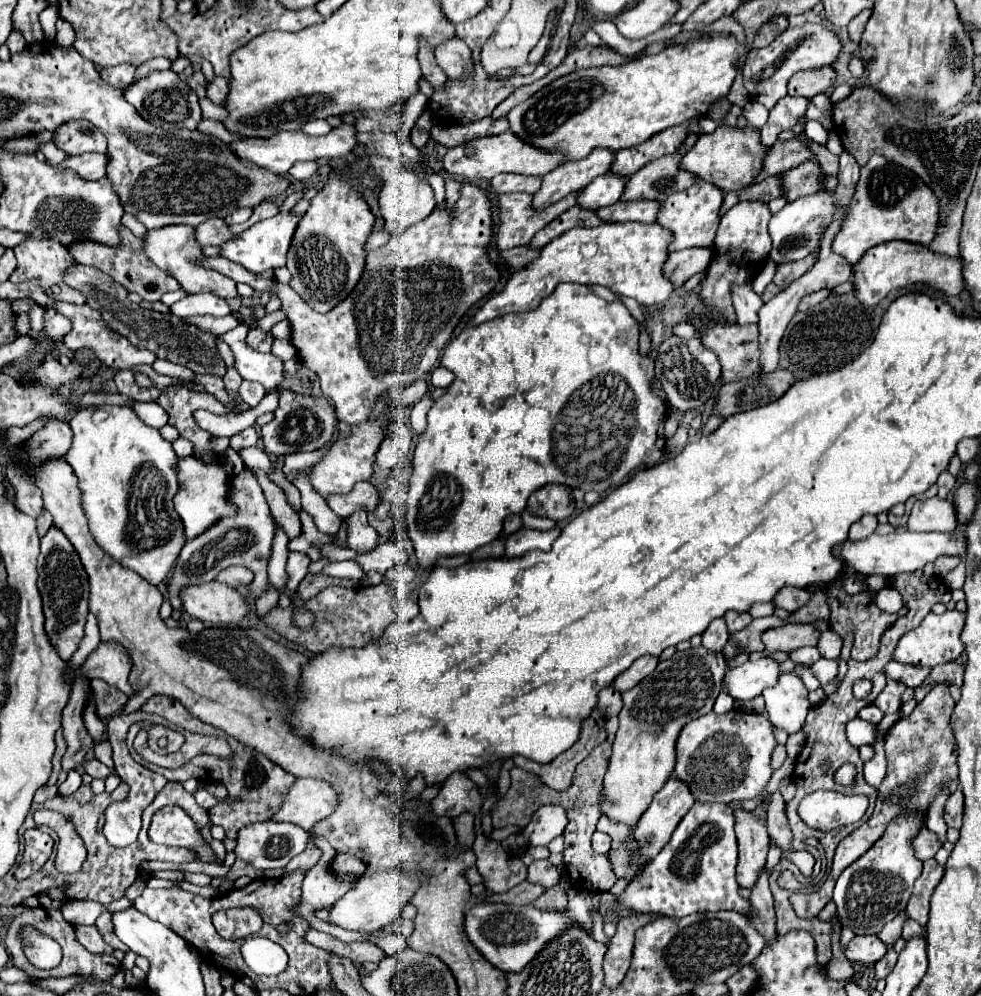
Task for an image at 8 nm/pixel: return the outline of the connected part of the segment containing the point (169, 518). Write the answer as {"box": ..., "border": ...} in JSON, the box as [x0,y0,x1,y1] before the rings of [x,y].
{"box":[66,405,186,585],"border":[[[118,405],[86,407],[70,421],[70,427],[74,431],[74,441],[70,451],[66,453],[66,459],[78,477],[78,487],[82,491],[82,509],[94,541],[114,561],[136,571],[148,583],[158,585],[166,579],[180,549],[186,543],[182,519],[174,509],[174,497],[180,485],[176,471],[178,457],[172,449],[172,443],[164,441],[156,429],[142,423],[130,407]]]}

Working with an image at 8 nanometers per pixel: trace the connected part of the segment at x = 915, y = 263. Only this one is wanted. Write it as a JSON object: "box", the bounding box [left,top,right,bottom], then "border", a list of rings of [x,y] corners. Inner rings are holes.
{"box":[850,241,964,305],"border":[[[892,241],[868,249],[868,253],[864,253],[860,261],[852,267],[850,279],[854,283],[856,299],[864,305],[878,305],[890,291],[914,283],[928,283],[944,295],[958,295],[964,289],[964,281],[960,277],[960,259],[940,257],[924,245],[912,245],[904,241]]]}

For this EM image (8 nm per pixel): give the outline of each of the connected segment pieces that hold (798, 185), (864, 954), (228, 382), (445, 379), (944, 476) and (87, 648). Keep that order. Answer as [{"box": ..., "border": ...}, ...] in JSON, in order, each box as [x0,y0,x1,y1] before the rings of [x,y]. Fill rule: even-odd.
[{"box":[780,157,822,201],"border":[[[816,157],[800,163],[798,167],[792,167],[780,173],[782,191],[784,191],[786,201],[796,201],[804,195],[816,193],[818,187],[822,187],[822,183],[818,183],[818,175],[820,175],[820,165]]]},{"box":[846,935,888,965],"border":[[[872,935],[872,937],[854,937],[848,945],[846,945],[846,959],[854,961],[854,963],[862,963],[862,965],[872,965],[876,961],[880,961],[884,957],[888,949],[884,949],[884,943]]]},{"box":[224,369,242,395],"border":[[[228,369],[226,377],[224,377],[224,385],[226,385],[226,389],[228,389],[232,395],[236,395],[240,383],[242,383],[242,377],[238,375],[238,371],[236,371],[236,369]]]},{"box":[430,367,452,389],"border":[[[436,367],[436,369],[432,371],[432,377],[430,377],[432,387],[446,389],[446,387],[450,385],[450,381],[452,381],[452,373],[450,373],[448,369],[444,369],[444,367]]]},{"box":[936,471,956,499],"border":[[[942,471],[940,477],[938,477],[938,481],[936,481],[936,485],[938,485],[938,497],[946,499],[946,497],[950,497],[950,493],[952,493],[952,489],[956,485],[956,479],[948,471]]]},{"box":[69,613,100,668],"border":[[[89,613],[85,625],[84,637],[80,642],[78,650],[69,660],[69,668],[83,664],[88,655],[99,645],[100,641],[98,621],[92,613]]]}]

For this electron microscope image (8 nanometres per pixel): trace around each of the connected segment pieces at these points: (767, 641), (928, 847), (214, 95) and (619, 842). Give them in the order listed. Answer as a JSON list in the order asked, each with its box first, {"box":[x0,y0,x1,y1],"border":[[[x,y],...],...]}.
[{"box":[762,623,820,651],"border":[[[788,623],[780,629],[770,629],[764,633],[762,641],[768,651],[796,651],[806,645],[818,645],[820,631],[814,625],[802,623]]]},{"box":[916,829,942,861],"border":[[[924,829],[924,833],[920,833],[920,837],[916,837],[916,857],[920,857],[922,861],[932,859],[940,847],[942,847],[942,843],[938,841],[936,833],[932,833],[928,829]]]},{"box":[208,77,228,105],"border":[[[214,77],[214,81],[208,83],[208,99],[216,105],[224,105],[228,97],[228,81],[224,77]]]},{"box":[598,777,694,881],"border":[[[670,777],[666,781],[666,785],[654,795],[650,807],[642,813],[642,817],[636,821],[636,825],[628,827],[628,825],[614,821],[614,819],[602,817],[598,823],[598,831],[604,831],[612,837],[612,849],[608,851],[608,861],[612,865],[614,875],[618,879],[630,881],[636,875],[636,869],[632,865],[632,857],[638,857],[640,861],[646,861],[646,863],[652,861],[662,851],[662,847],[670,841],[676,825],[680,823],[680,819],[688,813],[688,809],[692,805],[694,805],[694,797],[692,797],[690,789],[682,781],[676,781],[676,777]]]}]

